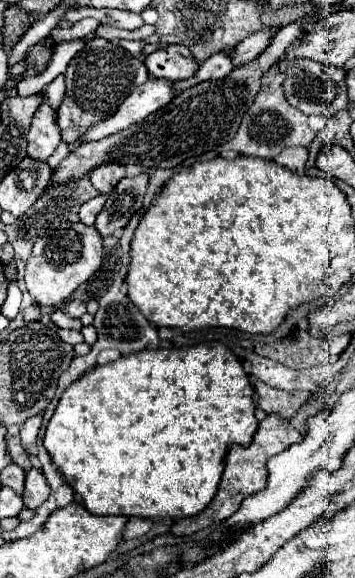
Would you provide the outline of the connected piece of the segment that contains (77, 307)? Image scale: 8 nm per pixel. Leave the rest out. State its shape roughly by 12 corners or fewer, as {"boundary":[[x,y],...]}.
{"boundary":[[67,301],[63,313],[79,319],[85,313],[83,301]]}

